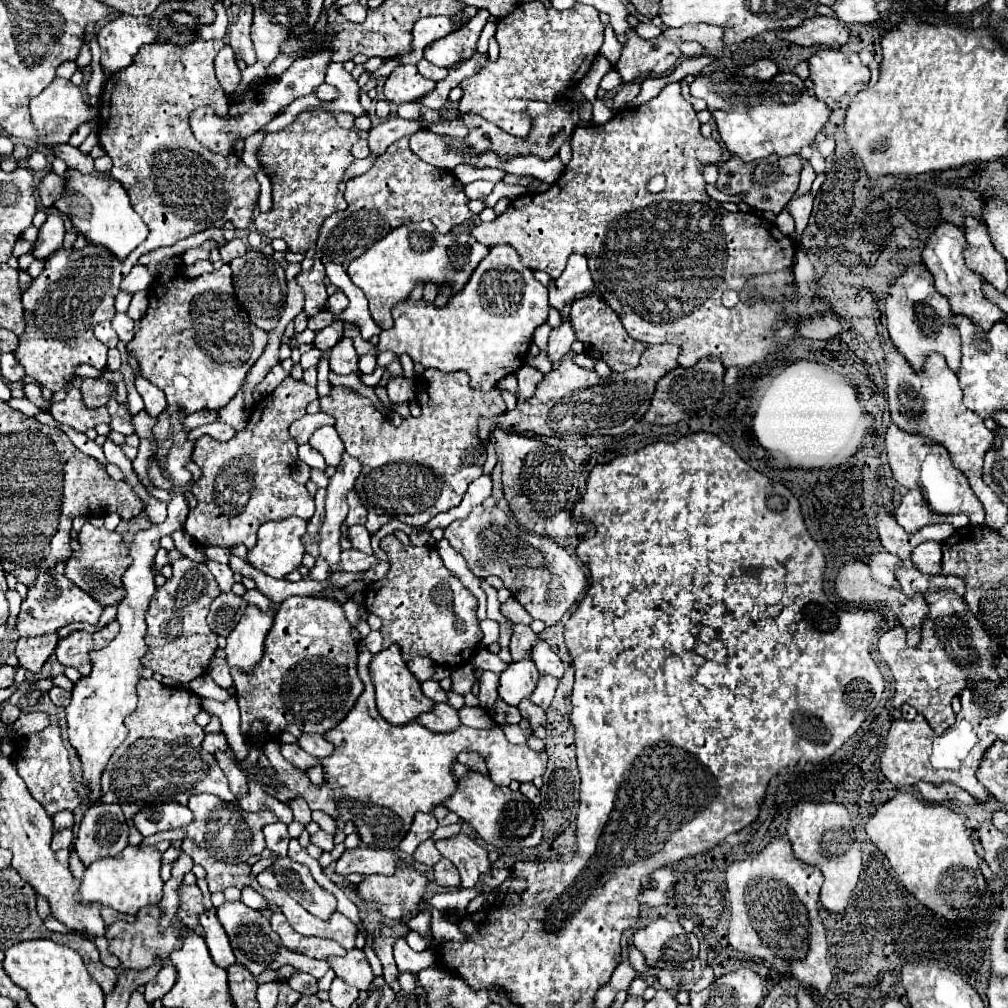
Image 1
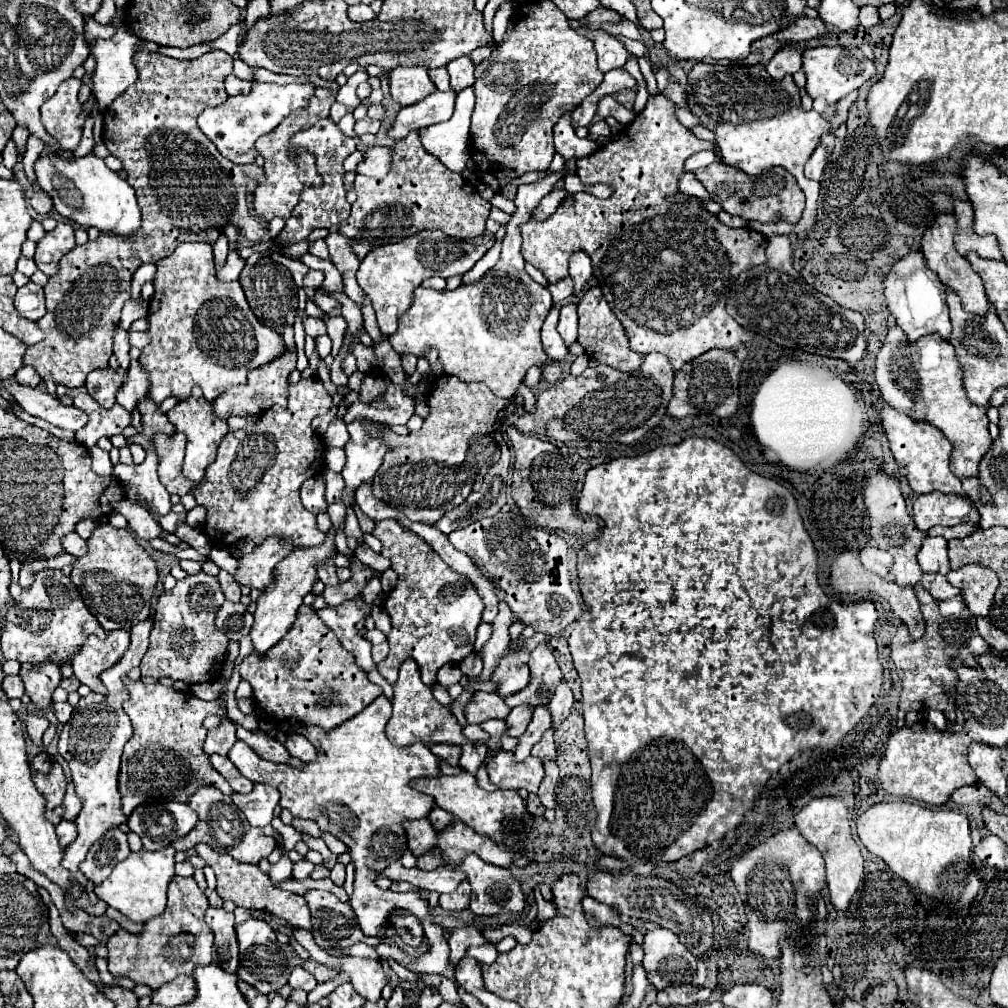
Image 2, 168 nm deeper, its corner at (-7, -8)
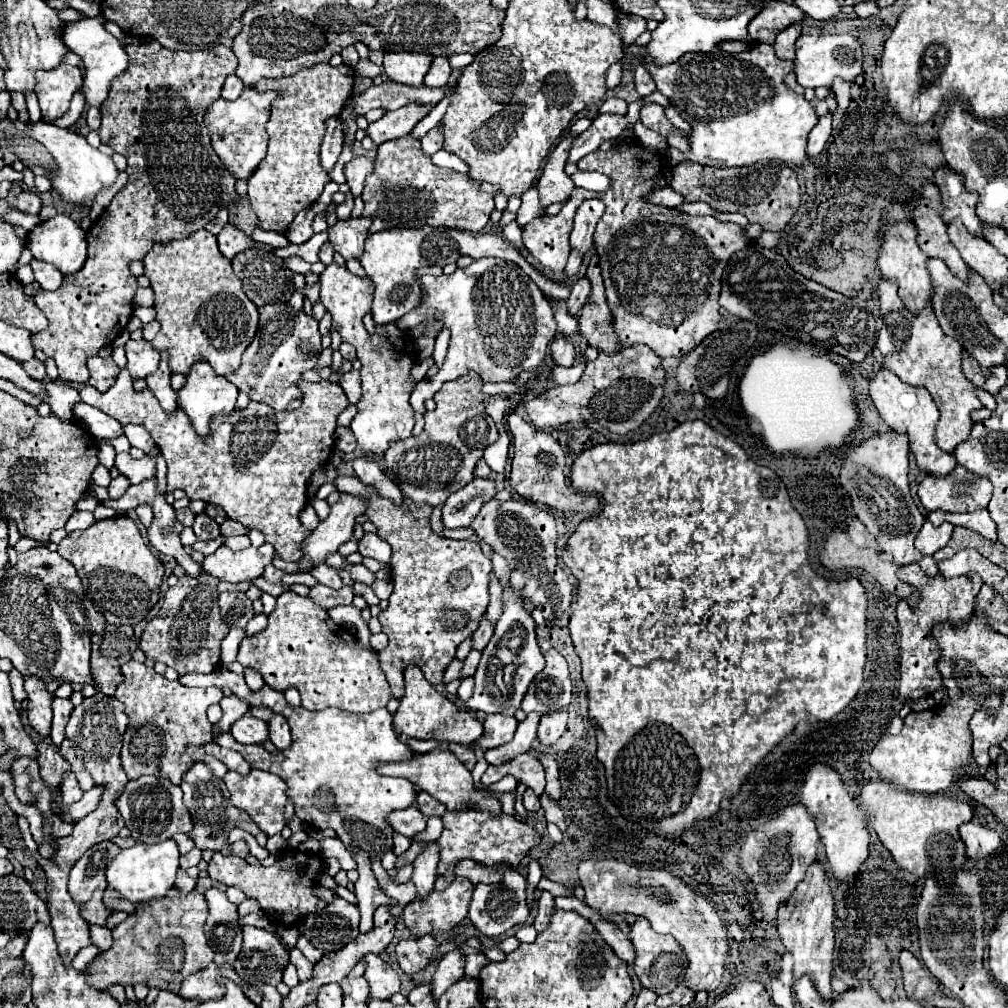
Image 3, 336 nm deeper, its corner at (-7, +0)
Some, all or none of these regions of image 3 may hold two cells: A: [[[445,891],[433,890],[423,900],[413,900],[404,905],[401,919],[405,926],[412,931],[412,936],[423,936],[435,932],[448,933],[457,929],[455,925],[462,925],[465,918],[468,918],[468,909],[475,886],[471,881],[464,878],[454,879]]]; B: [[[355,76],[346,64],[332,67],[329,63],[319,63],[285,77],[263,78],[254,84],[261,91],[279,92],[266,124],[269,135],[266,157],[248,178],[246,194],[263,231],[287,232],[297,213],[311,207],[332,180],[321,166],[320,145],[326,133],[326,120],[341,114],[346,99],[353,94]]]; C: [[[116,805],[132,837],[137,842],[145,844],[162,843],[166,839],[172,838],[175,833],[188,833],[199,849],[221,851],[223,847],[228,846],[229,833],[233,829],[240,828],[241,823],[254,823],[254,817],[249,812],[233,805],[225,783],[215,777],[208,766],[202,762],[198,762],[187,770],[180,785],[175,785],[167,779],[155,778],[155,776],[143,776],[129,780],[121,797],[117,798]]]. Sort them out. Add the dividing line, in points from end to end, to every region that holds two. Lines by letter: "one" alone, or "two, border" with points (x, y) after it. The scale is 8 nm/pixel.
A: one
B: one
C: two, border (180, 785), (182, 803), (191, 817), (192, 826), (188, 833)

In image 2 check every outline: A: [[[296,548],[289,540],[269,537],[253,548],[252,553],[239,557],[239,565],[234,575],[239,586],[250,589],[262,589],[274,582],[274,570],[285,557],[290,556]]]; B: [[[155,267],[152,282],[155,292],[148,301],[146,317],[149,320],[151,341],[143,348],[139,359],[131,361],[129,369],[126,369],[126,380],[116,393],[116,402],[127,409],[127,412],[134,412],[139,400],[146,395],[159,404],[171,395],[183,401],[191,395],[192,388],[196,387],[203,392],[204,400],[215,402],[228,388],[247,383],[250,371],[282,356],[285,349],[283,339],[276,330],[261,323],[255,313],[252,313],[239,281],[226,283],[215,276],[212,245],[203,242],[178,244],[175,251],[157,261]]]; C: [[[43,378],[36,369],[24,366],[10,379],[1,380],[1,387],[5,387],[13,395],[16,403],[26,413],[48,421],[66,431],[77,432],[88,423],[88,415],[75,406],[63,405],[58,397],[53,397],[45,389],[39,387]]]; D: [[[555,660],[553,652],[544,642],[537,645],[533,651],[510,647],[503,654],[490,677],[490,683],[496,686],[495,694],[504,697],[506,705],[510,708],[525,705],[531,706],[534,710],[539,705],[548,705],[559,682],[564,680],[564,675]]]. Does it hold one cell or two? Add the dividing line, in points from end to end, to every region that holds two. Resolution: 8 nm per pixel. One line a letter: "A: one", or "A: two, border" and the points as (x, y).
A: one
B: two, border (138, 359), (146, 369), (147, 394)
C: two, border (13, 378), (24, 385), (38, 386)
D: two, border (530, 651), (527, 658), (528, 682), (519, 692), (515, 692), (505, 698)

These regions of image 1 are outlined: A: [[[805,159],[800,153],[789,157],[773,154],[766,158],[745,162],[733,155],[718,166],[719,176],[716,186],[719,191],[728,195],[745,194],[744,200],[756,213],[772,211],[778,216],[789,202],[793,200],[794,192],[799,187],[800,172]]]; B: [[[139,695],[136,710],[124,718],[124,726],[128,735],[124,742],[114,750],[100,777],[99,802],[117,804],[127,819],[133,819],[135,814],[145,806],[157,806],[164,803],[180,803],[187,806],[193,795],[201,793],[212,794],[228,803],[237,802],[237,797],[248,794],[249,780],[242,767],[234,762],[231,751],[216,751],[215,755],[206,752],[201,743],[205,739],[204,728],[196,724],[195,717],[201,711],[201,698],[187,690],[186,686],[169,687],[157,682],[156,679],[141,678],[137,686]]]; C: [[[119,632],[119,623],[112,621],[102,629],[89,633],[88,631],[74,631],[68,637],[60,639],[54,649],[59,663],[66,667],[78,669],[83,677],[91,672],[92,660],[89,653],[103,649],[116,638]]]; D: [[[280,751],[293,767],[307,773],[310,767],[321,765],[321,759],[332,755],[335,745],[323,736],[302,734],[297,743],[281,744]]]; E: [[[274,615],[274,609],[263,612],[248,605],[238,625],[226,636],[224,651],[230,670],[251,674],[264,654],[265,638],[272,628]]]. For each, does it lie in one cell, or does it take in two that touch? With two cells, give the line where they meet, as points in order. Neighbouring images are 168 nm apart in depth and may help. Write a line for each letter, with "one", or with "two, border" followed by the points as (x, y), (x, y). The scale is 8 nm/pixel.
A: one
B: two, border (214, 755), (217, 765), (227, 780), (229, 790), (236, 797)
C: one
D: two, border (297, 742), (306, 752), (320, 759)
E: one

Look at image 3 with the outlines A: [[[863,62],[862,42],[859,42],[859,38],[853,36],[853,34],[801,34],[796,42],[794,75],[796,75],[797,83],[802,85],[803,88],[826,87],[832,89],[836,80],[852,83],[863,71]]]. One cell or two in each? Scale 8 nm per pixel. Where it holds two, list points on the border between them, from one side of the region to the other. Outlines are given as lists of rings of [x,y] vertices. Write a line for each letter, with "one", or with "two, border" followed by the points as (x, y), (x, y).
A: one

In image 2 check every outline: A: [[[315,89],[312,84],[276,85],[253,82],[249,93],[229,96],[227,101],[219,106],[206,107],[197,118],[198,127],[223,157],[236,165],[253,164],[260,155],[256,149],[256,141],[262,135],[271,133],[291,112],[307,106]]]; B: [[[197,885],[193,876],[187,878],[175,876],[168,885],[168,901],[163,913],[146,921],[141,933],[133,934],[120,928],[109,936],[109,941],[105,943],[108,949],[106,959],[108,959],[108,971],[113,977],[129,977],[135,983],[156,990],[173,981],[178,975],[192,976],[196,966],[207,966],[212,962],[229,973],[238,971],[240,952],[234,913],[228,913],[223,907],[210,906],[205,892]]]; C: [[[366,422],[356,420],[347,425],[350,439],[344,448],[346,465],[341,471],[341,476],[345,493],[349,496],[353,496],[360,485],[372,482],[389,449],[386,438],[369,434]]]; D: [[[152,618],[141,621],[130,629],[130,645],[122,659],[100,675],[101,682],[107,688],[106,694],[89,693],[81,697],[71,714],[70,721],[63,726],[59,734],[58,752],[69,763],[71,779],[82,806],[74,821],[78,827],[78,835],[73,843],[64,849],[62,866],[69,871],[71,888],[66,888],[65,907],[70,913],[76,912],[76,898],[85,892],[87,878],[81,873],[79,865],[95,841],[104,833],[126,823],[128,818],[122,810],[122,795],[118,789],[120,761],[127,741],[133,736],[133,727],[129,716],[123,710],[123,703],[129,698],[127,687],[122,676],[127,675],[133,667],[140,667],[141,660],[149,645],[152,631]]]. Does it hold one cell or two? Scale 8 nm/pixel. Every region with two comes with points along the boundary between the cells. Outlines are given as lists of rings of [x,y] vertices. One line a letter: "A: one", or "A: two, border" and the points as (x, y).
A: one
B: two, border (209, 905), (203, 918), (213, 934), (212, 961)
C: one
D: one

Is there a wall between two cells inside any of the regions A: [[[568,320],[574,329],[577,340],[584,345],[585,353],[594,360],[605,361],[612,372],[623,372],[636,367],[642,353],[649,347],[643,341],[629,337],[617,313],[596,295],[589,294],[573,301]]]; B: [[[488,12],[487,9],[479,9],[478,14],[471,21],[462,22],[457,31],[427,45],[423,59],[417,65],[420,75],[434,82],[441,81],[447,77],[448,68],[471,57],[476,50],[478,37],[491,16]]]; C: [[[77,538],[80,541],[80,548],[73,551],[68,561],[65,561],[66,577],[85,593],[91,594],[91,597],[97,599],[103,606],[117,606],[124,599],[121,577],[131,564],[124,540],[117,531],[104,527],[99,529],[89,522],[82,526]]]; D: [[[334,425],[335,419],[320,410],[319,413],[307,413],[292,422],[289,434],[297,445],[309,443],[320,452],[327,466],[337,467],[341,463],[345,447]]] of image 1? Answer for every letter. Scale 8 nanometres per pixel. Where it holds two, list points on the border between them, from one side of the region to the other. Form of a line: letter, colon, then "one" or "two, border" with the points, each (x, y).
A: one
B: two, border (423, 58), (433, 64), (447, 68)
C: one
D: two, border (333, 425), (322, 424), (309, 437), (309, 442)

